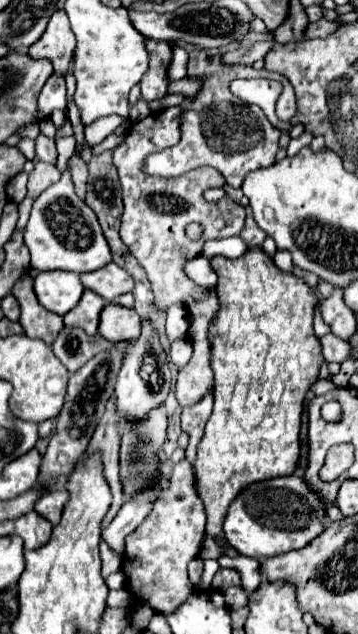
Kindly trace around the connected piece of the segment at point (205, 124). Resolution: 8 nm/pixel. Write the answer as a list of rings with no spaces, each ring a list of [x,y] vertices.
[[[193,51],[189,55],[189,75],[201,75],[205,79],[205,87],[195,99],[185,99],[179,105],[183,109],[181,143],[177,143],[175,147],[163,149],[161,153],[147,155],[143,163],[143,171],[153,177],[179,177],[195,167],[209,165],[221,171],[227,185],[239,189],[249,171],[273,165],[275,153],[279,149],[279,131],[269,123],[269,119],[257,105],[239,101],[239,97],[229,93],[229,83],[235,77],[252,78],[251,73],[257,73],[257,77],[263,77],[263,79],[275,79],[283,85],[283,93],[277,99],[277,115],[279,119],[291,119],[297,111],[295,93],[291,83],[283,75],[271,73],[264,68],[261,71],[255,71],[252,66],[223,67],[219,57],[207,59],[205,51]]]

